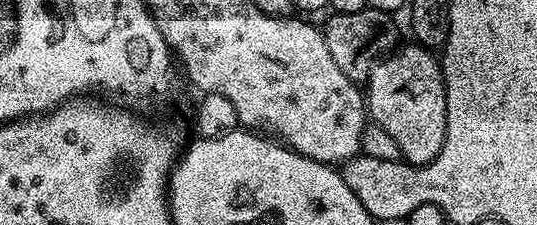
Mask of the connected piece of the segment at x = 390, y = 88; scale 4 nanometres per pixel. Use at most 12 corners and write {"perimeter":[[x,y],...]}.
{"perimeter":[[399,45],[364,83],[369,121],[411,166],[440,156],[446,81]]}

